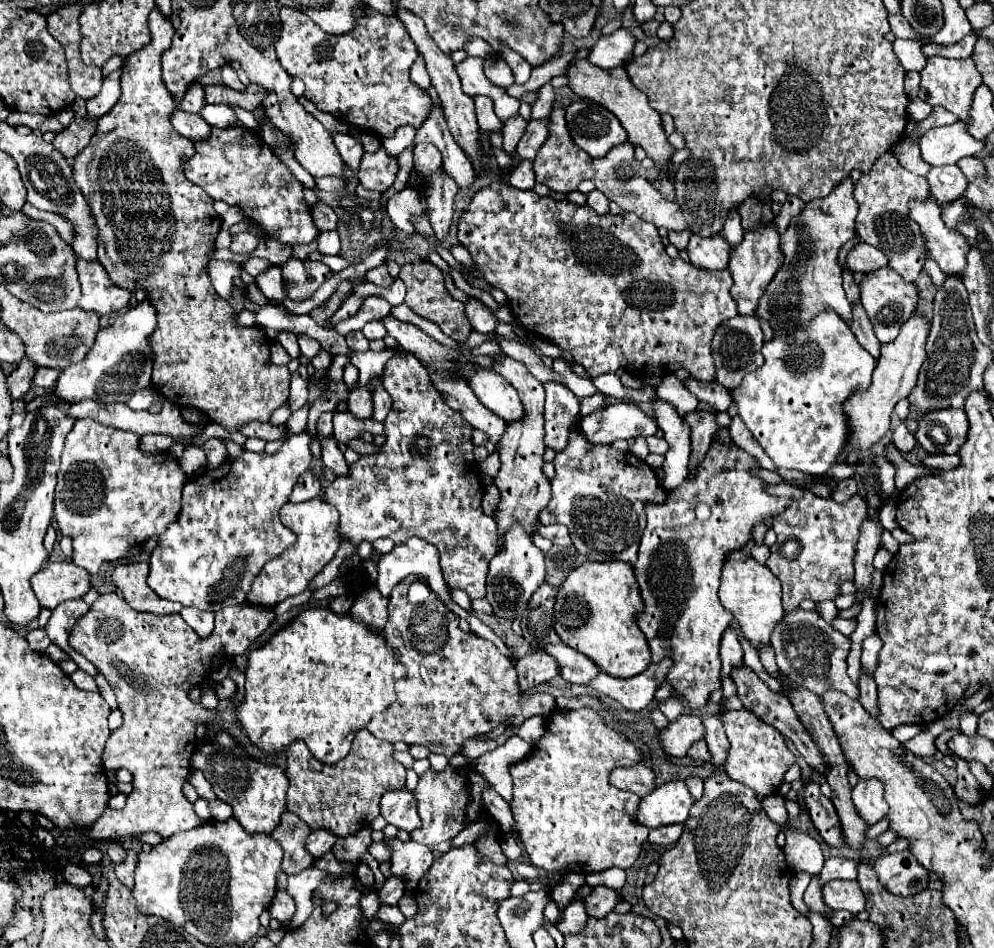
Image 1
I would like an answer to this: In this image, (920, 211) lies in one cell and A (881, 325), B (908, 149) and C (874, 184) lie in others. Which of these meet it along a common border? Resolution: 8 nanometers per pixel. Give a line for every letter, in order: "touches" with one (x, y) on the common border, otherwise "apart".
A: apart
B: apart
C: touches (916, 222)

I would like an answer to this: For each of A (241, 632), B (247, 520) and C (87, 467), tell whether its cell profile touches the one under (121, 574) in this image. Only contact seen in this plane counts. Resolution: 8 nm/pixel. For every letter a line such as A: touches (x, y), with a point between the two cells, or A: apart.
A: touches (143, 611)
B: touches (157, 593)
C: touches (119, 561)

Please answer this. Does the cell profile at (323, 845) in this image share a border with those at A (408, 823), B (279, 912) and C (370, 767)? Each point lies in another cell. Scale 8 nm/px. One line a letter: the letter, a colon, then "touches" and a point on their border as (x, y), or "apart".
A: apart
B: apart
C: touches (328, 831)

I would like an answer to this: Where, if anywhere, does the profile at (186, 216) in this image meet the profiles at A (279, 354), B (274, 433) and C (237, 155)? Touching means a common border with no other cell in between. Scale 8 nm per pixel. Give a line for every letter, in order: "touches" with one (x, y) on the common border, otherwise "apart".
A: touches (269, 355)
B: touches (252, 421)
C: touches (189, 179)

